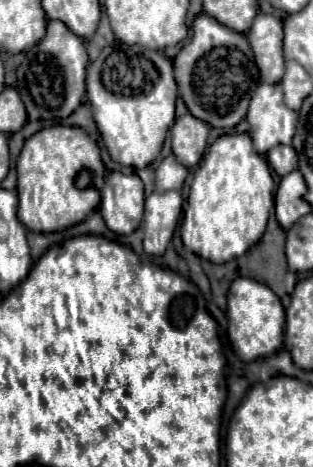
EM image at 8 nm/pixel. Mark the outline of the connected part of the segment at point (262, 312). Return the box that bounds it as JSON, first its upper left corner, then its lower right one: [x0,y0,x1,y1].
[227,277,285,361]

